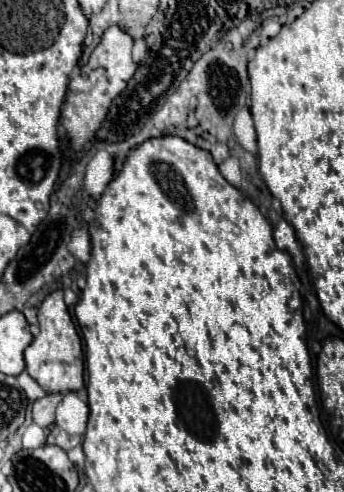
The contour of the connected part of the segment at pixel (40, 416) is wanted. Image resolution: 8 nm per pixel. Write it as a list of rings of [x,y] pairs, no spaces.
[[[52,392],[52,394],[46,394],[44,398],[38,398],[32,406],[34,422],[42,428],[48,428],[54,422],[54,410],[56,410],[60,400],[62,400],[60,392]]]

